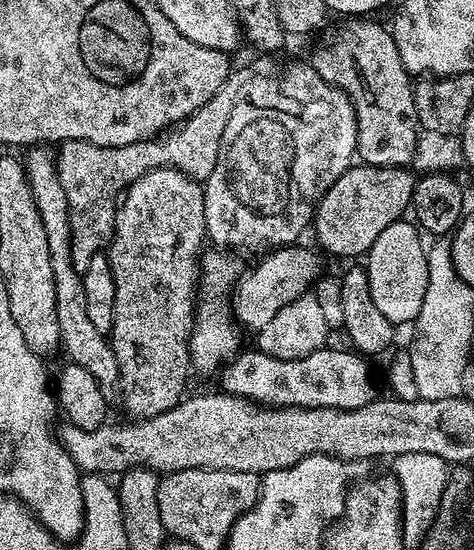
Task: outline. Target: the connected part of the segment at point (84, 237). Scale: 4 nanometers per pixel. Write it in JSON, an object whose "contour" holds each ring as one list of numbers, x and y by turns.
{"contour":[[257,57,250,67,241,67,230,70,227,81,219,88,219,93,207,101,195,114,189,116,184,123,172,128,171,133,162,134,160,137,144,139,131,145,122,147,104,147,95,145,87,141,78,139,66,139,56,148,55,158,57,161,57,172,59,181,67,193,67,205,69,206,69,227,73,230,73,240,71,241,71,257,75,269,84,273,91,257,102,254,108,248,112,237,113,227,117,224,117,213,119,210,119,200,123,192,133,184,139,177,143,177,148,171,154,171,160,167,173,167,181,171,184,175,190,175,191,178,198,181,204,181,215,169,219,161,219,145,223,141,223,129,227,129,227,121,231,117,231,109,235,109,237,103,242,102,243,95,241,90,252,81,253,75,265,75,272,69,272,58]]}

